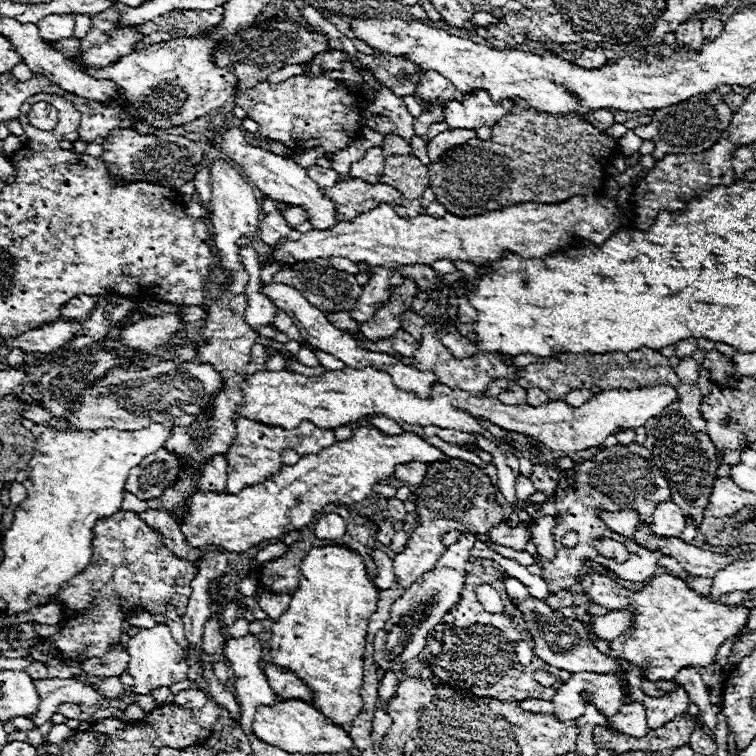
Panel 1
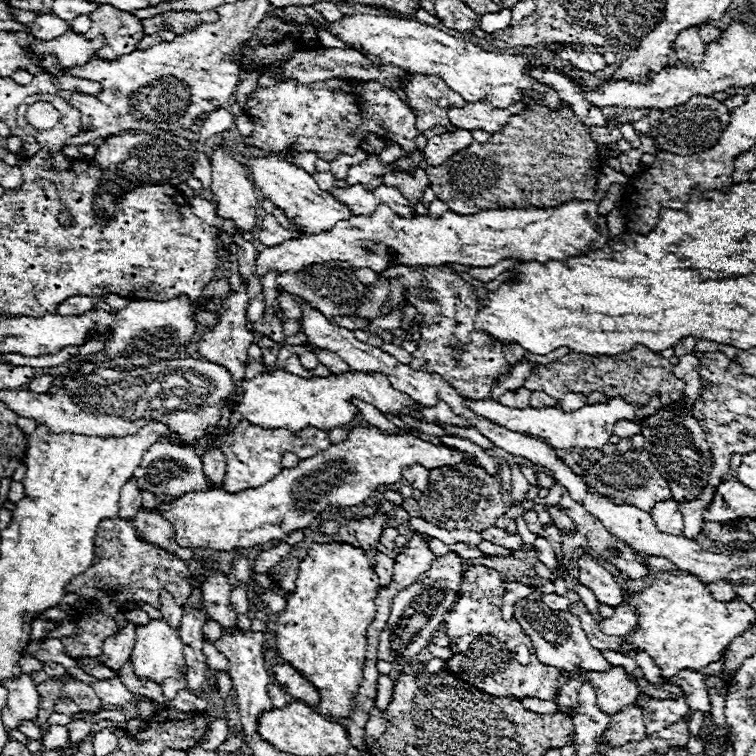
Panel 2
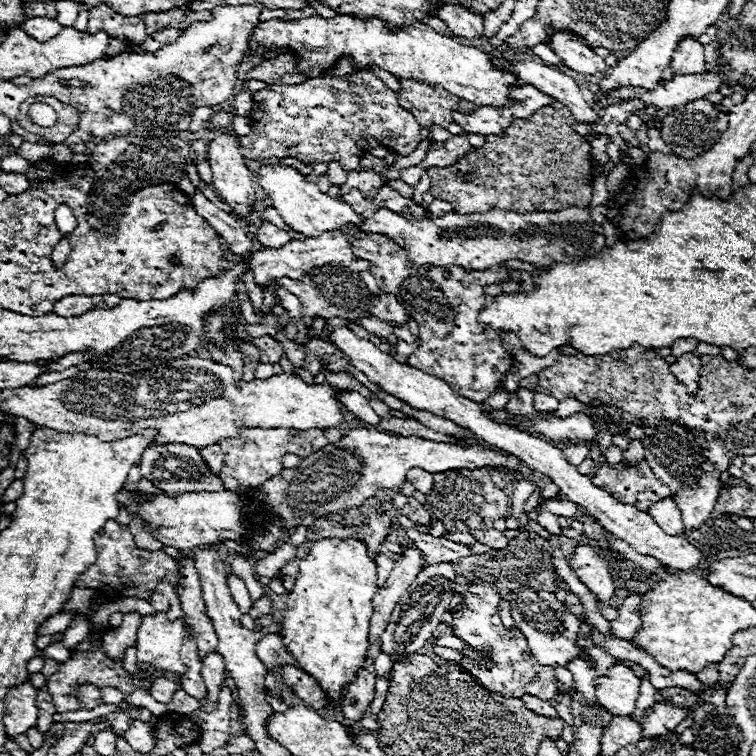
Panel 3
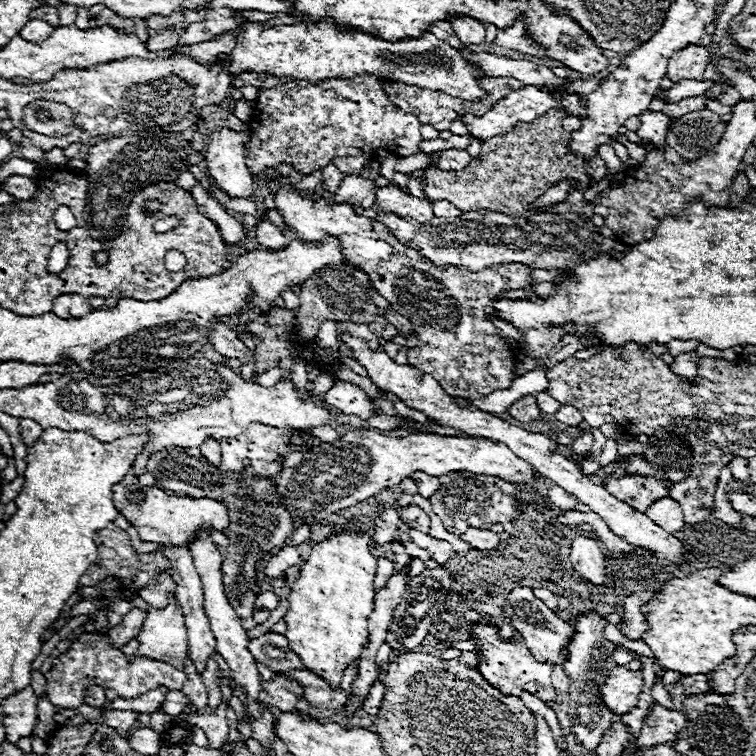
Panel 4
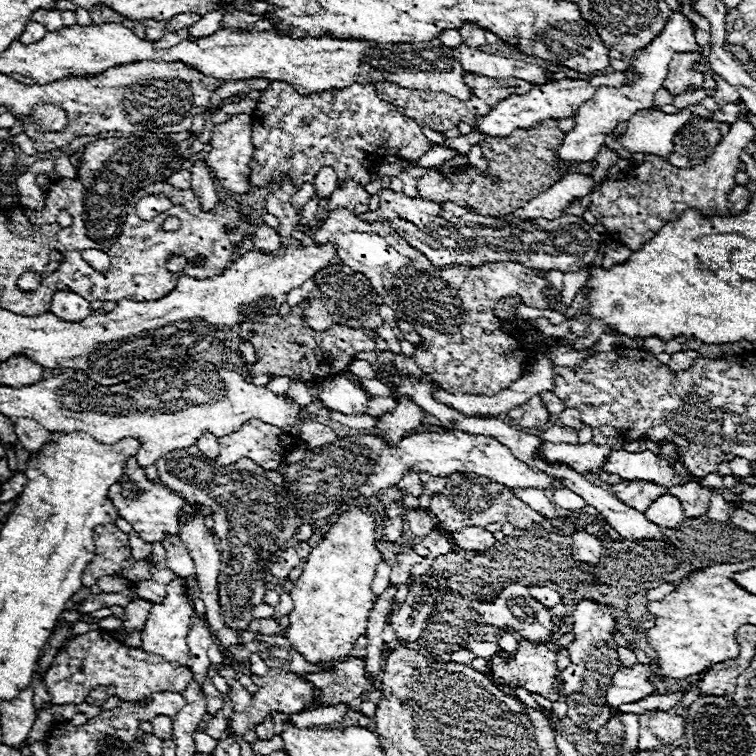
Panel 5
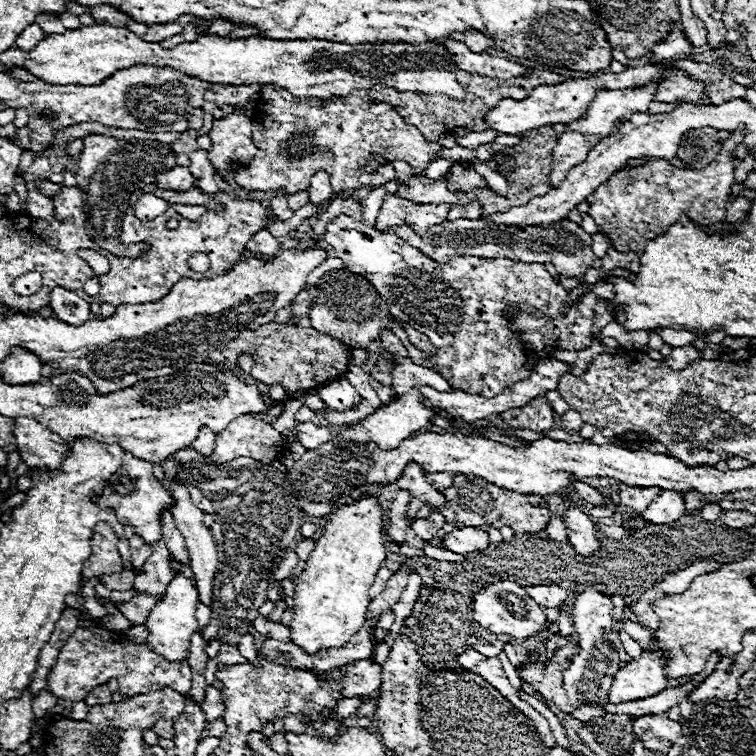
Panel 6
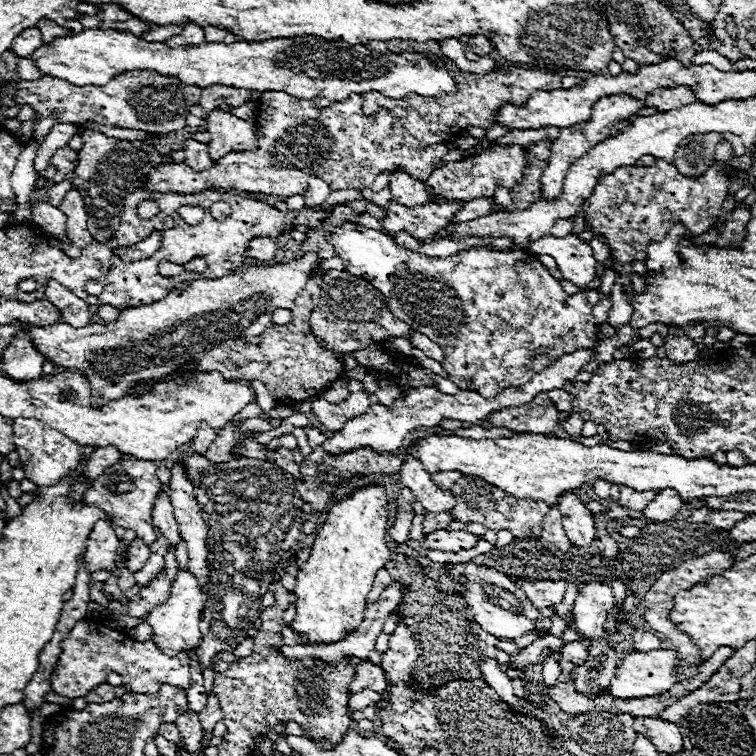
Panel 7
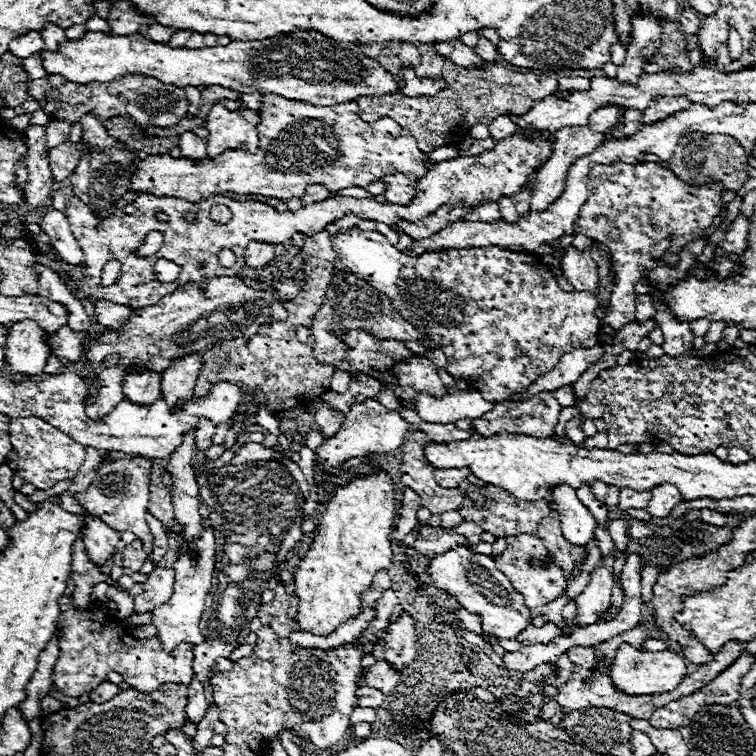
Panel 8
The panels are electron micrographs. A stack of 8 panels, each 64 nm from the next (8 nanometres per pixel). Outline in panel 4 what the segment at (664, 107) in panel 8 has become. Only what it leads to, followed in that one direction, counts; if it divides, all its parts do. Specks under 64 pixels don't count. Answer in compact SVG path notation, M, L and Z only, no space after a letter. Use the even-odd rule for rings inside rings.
M688 46L688 50L680 50L672 54L668 62L668 80L680 82L684 78L688 80L704 80L704 68L708 64L708 52L702 46Z

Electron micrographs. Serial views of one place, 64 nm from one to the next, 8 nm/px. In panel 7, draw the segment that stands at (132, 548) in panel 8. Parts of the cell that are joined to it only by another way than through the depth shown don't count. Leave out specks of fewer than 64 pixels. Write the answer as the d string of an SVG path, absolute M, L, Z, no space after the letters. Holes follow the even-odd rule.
M140 538L132 540L130 546L132 546L132 550L128 550L126 568L128 568L130 572L138 572L138 570L144 568L144 564L146 564L146 560L148 560L148 556L150 556L150 548L148 548Z

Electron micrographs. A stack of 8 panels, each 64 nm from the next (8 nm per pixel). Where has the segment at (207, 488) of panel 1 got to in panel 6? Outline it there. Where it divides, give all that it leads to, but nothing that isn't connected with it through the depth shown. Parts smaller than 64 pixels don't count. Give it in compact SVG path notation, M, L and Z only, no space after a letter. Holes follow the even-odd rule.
M202 426L196 442L192 442L192 448L194 448L196 452L208 456L208 454L214 450L214 442L216 442L216 434L214 434L208 426Z

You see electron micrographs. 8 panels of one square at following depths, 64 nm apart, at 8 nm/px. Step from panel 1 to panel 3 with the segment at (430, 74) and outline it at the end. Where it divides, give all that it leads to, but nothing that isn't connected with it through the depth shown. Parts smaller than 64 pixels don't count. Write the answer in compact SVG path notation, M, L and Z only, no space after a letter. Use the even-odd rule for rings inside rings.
M410 80L400 82L400 90L396 92L396 96L398 96L398 104L404 110L416 114L420 126L448 128L448 124L452 122L452 112L470 114L478 108L468 100L448 94L440 86L428 86Z

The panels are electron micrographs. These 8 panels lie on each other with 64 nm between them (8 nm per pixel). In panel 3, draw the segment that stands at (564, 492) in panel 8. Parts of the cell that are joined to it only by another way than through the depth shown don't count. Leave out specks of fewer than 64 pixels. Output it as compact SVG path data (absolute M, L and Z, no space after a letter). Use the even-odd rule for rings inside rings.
M578 544L570 558L570 566L574 574L580 578L580 582L584 582L602 600L608 600L614 596L612 578L598 548L590 544Z

